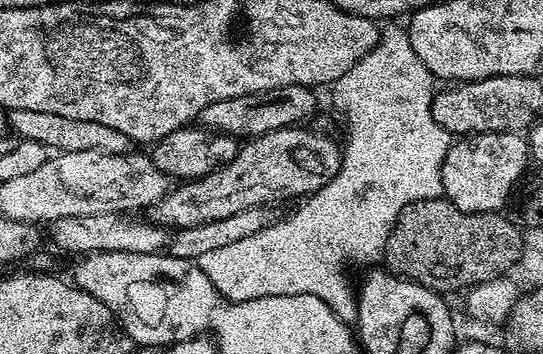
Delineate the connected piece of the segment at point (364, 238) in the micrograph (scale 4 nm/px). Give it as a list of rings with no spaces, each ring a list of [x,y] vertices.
[[[387,25],[382,28],[379,44],[365,57],[361,57],[361,61],[357,61],[357,65],[353,65],[353,69],[349,69],[349,73],[345,73],[333,85],[335,107],[347,118],[347,147],[345,143],[342,148],[341,169],[337,173],[337,177],[333,177],[333,181],[329,181],[320,191],[314,191],[311,195],[306,196],[298,204],[300,207],[288,219],[281,221],[279,219],[273,222],[271,226],[254,233],[251,237],[232,242],[230,245],[222,246],[221,249],[210,250],[209,253],[202,254],[197,261],[200,269],[205,273],[205,277],[209,277],[209,281],[213,281],[217,285],[227,283],[225,295],[230,302],[253,301],[257,297],[273,297],[274,295],[316,295],[335,310],[339,319],[344,321],[354,320],[357,315],[357,291],[353,283],[351,287],[350,281],[343,276],[343,266],[346,263],[371,263],[374,259],[382,260],[387,250],[389,233],[393,233],[393,225],[402,211],[422,199],[438,199],[443,195],[441,165],[445,161],[445,153],[451,148],[453,136],[445,129],[441,129],[441,125],[437,125],[437,121],[431,112],[431,101],[435,98],[437,80],[435,76],[429,73],[429,69],[425,69],[421,57],[417,57],[417,53],[413,53],[413,45],[407,36],[406,26],[391,26],[395,25]]]

